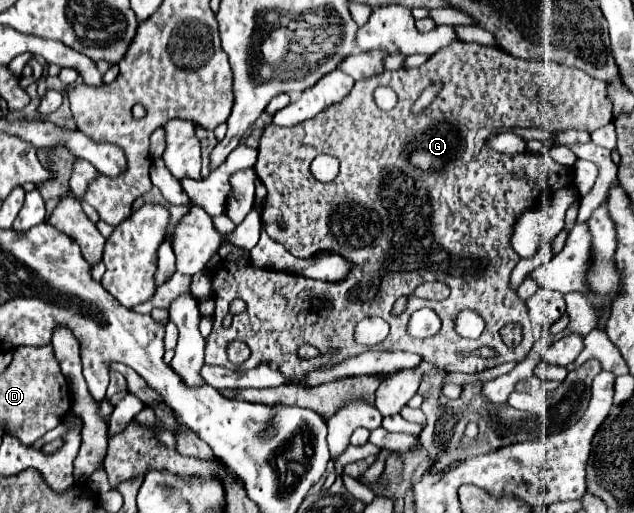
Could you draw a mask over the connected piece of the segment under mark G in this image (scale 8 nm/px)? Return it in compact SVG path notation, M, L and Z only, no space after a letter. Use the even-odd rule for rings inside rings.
M453 41L451 45L439 49L439 51L437 51L435 55L431 55L431 57L425 57L425 55L405 57L403 67L405 67L405 69L383 71L383 73L379 73L379 75L373 75L373 77L355 81L355 87L351 89L351 95L347 95L347 99L343 99L343 103L335 103L335 105L327 107L327 111L321 111L317 117L313 117L313 119L309 119L309 121L303 121L303 123L299 123L299 125L295 125L295 127L285 129L285 127L279 127L279 125L275 125L275 123L265 125L263 135L261 135L261 141L259 141L259 159L257 159L257 163L255 163L255 171L257 171L257 177L261 179L261 183L267 187L267 203L265 203L265 229L267 229L267 235L269 235L273 241L281 243L281 245L283 245L291 255L295 255L295 257L313 257L317 251L329 251L329 253L339 253L339 255L343 255L345 259L353 261L357 267L349 273L349 277L347 277L343 283L325 283L325 281L317 281L317 279L307 279L307 277L303 277L303 275L289 275L289 273L277 273L277 271L269 271L269 269L255 269L253 265L249 265L249 263L245 263L245 261L241 261L241 263L221 263L221 265L213 271L213 297L215 297L217 307L215 307L215 317L213 317L213 333L209 335L207 347L205 347L205 363L215 363L215 365L221 365L221 367L227 367L227 369L233 367L233 369L239 369L239 371L249 371L251 367L257 367L259 363L275 363L277 369L279 369L283 375L289 375L291 381L299 381L299 379L303 379L303 375L307 375L307 371L315 371L315 367L334 365L340 363L344 359L349 359L351 355L361 355L363 351L369 351L367 347L361 347L361 345L355 343L355 339L353 339L353 329L355 329L355 325L357 325L359 319L371 317L371 315L379 315L379 317L383 317L383 319L391 325L391 335L387 335L387 339L385 339L381 345L373 347L371 351L415 351L415 353L421 353L423 359L433 361L433 363L445 367L447 371L475 373L475 371L483 371L483 369L495 367L495 365L499 365L499 363L521 361L521 359L529 353L529 349L533 347L533 335L523 335L523 341L521 341L517 347L507 347L507 345L503 343L499 331L501 331L505 325L509 325L509 323L515 322L524 326L521 322L526 321L527 325L529 325L529 313L527 313L527 307L517 299L515 291L509 289L509 277L511 277L511 271L513 271L513 267L515 267L517 261L519 261L519 255L517 255L515 249L511 247L511 231L513 231L513 227L515 227L517 213L523 213L523 211L531 209L531 207L537 203L537 169L535 169L535 167L539 167L539 165L537 165L537 163L511 163L513 159L509 159L509 157L499 157L499 159L497 159L497 155L491 153L491 151L487 149L487 139L491 137L493 129L497 129L497 127L540 127L541 129L545 129L545 131L551 131L551 133L555 133L555 131L565 131L565 129L583 129L583 131L589 131L589 133L591 133L591 131L595 131L595 129L599 129L599 127L603 127L603 125L607 125L607 123L611 121L611 109L613 109L613 103L611 103L611 99L609 99L609 93L607 93L607 81L601 81L601 79L595 79L595 77L589 79L589 77L585 75L585 71L579 71L577 67L561 67L561 65L556 64L555 61L552 61L552 69L551 63L549 63L548 70L548 64L541 60L523 61L523 59L517 59L517 57L511 57L511 55L503 53L499 47L487 47L487 45L465 43L465 41ZM435 81L441 83L441 91L439 91L439 95L433 99L433 103L429 105L429 109L427 109L423 115L419 115L419 117L409 115L409 109L411 109L413 101L417 99L417 95L421 95L423 89L429 87L429 85L433 85ZM381 85L385 85L385 87L391 85L391 89L393 89L393 91L397 93L397 97L399 97L395 109L391 109L391 111L381 111L381 109L375 105L375 101L373 101L373 91L375 91L377 87L381 87ZM321 153L335 155L335 157L339 159L339 163L341 163L339 175L337 175L333 181L329 181L329 183L317 181L317 179L313 177L313 173L309 171L311 161L313 161L317 155L321 155ZM517 169L525 169L525 179L521 179L521 181L511 179L511 173L517 171ZM497 219L499 219L499 239L497 239L497 231L495 231ZM427 281L441 281L441 283L449 285L451 295L449 295L445 301L425 301L425 299L415 297L415 289L417 289L421 283L427 283ZM237 297L243 299L243 301L247 303L247 311L241 313L241 315L235 315L231 327L225 329L225 327L223 327L223 319L225 319L225 315L227 315L227 305L229 305L233 299L237 299ZM399 297L407 297L407 309L405 309L403 313L399 313L399 315L393 315L391 309L393 309L393 305L395 305L395 301L397 301ZM421 307L431 307L431 309L441 317L441 321L443 321L441 335L437 335L437 337L433 337L433 339L411 339L411 337L405 333L409 315L411 315L413 311L421 309ZM463 309L477 311L477 313L483 317L483 321L485 321L485 331L483 331L483 335L481 335L479 339L475 339L475 341L473 341L473 339L463 339L463 337L457 339L457 333L455 333L455 319L457 319L457 315L459 315ZM229 339L241 339L241 341L247 343L249 349L251 349L251 357L249 357L243 365L239 365L239 367L235 367L235 365L227 359L225 349L227 349L227 341L229 341ZM305 343L317 347L320 352L319 357L313 357L313 359L301 359L297 351L299 351L299 347L305 345ZM481 347L491 347L491 349L495 351L495 357L479 357L479 355L475 355L475 351L481 349ZM332 349L334 350L334 353L332 355L326 355Z

